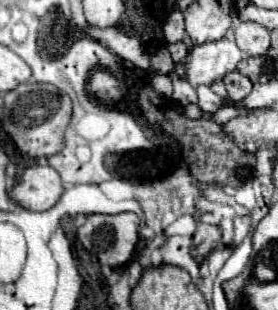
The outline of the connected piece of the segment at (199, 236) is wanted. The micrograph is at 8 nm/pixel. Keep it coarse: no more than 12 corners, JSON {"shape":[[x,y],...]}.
{"shape":[[198,222],[194,258],[208,258],[220,242],[220,228]]}

